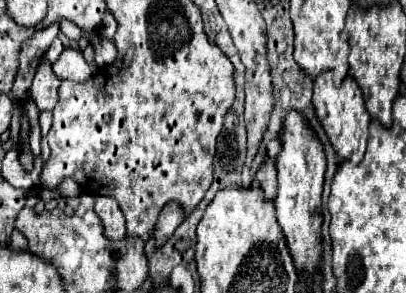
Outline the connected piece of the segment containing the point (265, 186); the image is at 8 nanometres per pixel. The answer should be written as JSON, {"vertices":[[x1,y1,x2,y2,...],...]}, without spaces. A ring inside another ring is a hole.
{"vertices":[[266,160,266,164,260,168,260,172,256,174,256,180,258,180,260,188,264,190,266,200,272,202,278,192,278,182,276,182,276,166,270,160]]}

